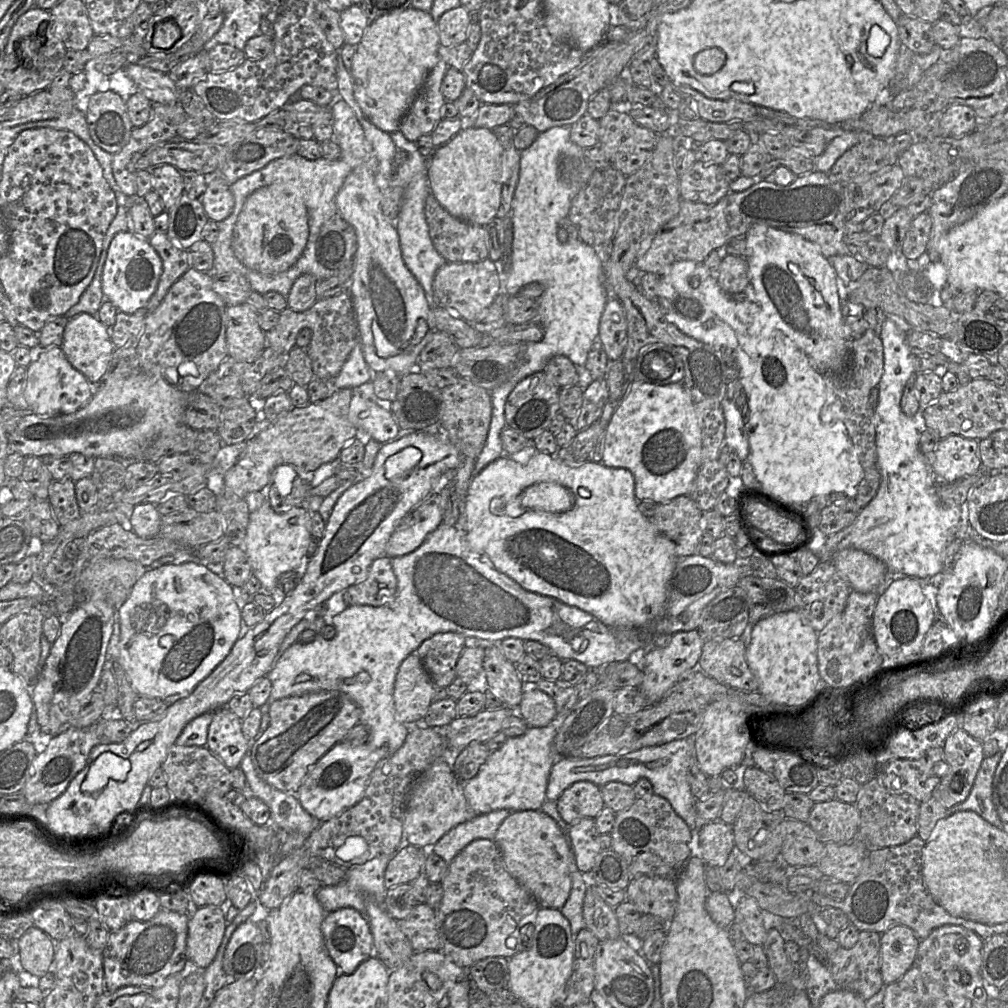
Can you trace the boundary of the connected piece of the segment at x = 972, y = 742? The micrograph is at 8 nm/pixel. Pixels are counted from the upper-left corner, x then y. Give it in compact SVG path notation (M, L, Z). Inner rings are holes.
M962 727L946 739L943 758L935 766L936 787L933 797L946 809L964 802L970 794L984 759L982 741L970 736ZM954 776L963 778L963 787L954 791L950 783Z

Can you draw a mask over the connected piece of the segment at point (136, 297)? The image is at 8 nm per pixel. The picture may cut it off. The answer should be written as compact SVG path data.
M130 231L119 232L112 239L102 273L102 291L119 311L134 313L145 309L154 294L162 273L162 260L156 250L144 239Z

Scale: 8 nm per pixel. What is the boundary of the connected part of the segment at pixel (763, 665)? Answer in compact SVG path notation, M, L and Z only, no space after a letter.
M796 610L776 613L758 621L746 646L747 664L758 681L758 691L777 705L798 707L821 688L818 671L818 632Z

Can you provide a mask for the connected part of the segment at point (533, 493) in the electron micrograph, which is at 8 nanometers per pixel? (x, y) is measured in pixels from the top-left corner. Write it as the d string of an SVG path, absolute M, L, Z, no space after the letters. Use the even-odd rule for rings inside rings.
M542 481L525 489L521 504L529 510L563 513L572 508L574 496L558 483Z

